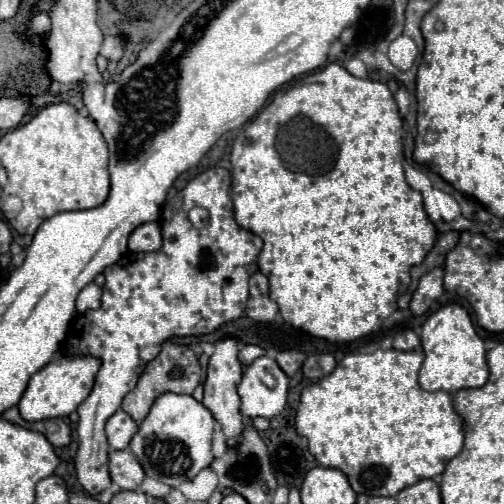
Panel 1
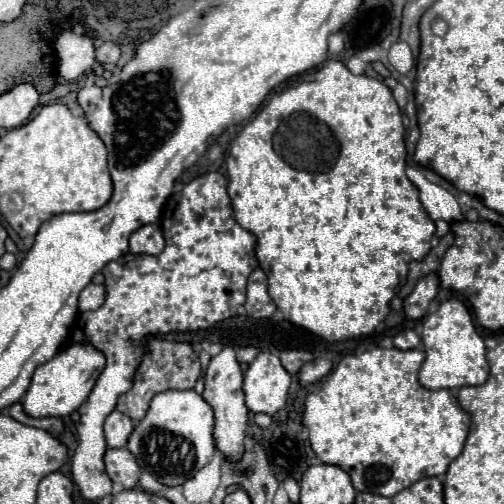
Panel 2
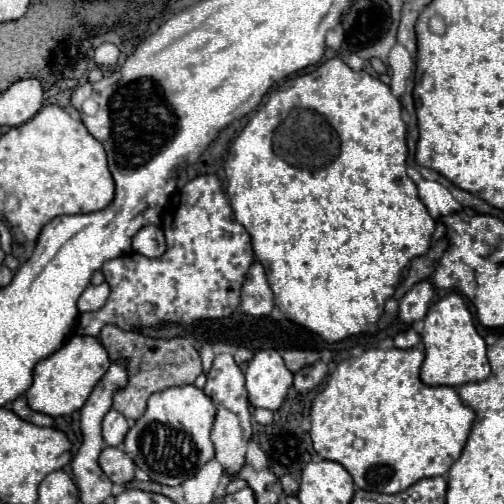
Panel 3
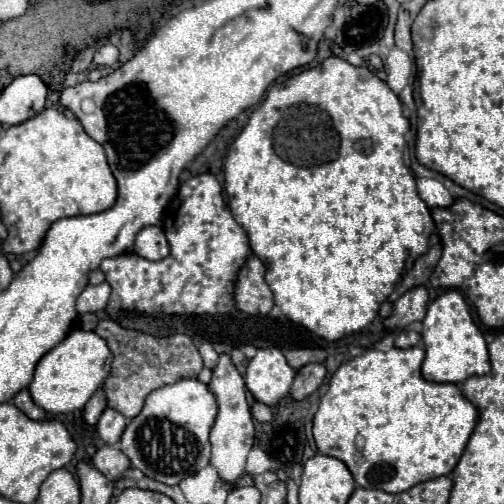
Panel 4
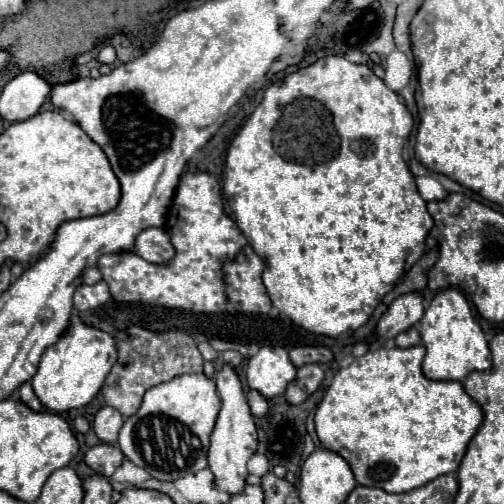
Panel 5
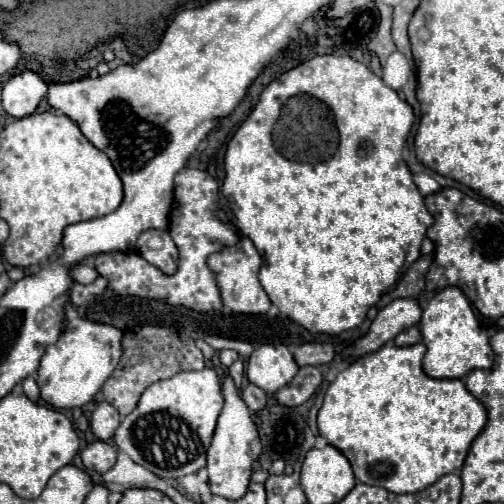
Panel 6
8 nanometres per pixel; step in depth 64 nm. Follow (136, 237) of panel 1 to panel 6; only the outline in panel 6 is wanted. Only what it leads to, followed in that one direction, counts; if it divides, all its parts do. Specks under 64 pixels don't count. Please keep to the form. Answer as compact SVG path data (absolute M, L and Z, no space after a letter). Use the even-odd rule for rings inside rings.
M148 230L140 234L138 254L150 262L152 266L160 268L164 274L174 274L178 266L178 248L170 238L168 230Z

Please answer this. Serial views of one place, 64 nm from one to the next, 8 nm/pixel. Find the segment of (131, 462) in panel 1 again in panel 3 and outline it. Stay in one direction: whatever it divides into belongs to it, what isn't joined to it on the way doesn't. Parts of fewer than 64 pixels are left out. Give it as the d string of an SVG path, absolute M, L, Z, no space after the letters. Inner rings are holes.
M106 446L100 454L100 468L114 484L130 484L134 480L136 464L122 448Z

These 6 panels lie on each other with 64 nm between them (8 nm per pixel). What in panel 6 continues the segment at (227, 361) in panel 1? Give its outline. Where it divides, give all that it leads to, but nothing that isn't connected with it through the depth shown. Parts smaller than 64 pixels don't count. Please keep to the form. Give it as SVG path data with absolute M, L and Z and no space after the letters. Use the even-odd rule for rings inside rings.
M226 376L222 380L222 394L224 394L224 408L218 416L218 424L214 430L212 446L208 448L208 474L210 474L210 488L216 496L224 496L230 500L238 500L246 494L250 476L252 476L252 462L260 458L262 446L258 438L256 424L248 406L244 404L240 390L236 388L234 380Z

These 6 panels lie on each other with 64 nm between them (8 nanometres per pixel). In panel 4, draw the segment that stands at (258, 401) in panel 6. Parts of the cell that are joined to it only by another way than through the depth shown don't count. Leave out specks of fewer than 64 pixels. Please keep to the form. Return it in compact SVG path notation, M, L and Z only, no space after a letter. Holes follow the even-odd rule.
M254 402L252 406L252 416L258 420L258 422L270 422L272 420L272 410L260 402Z

